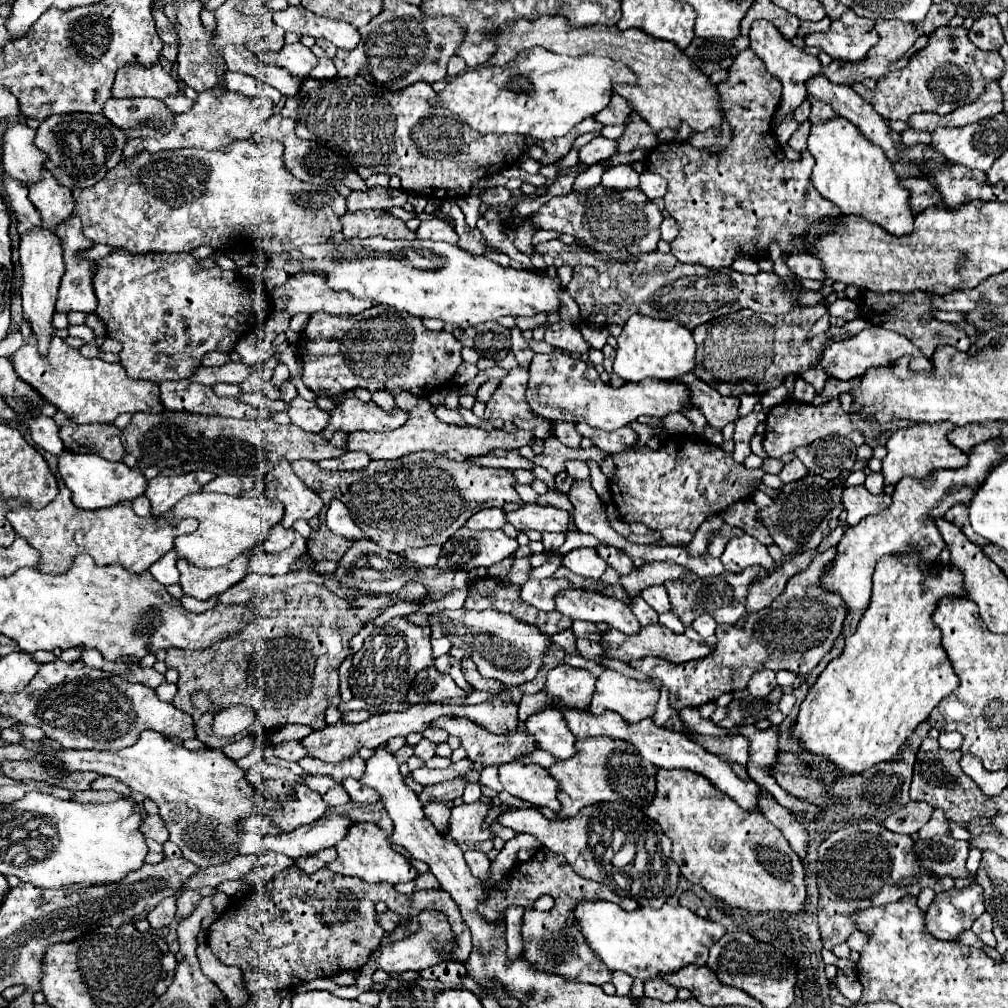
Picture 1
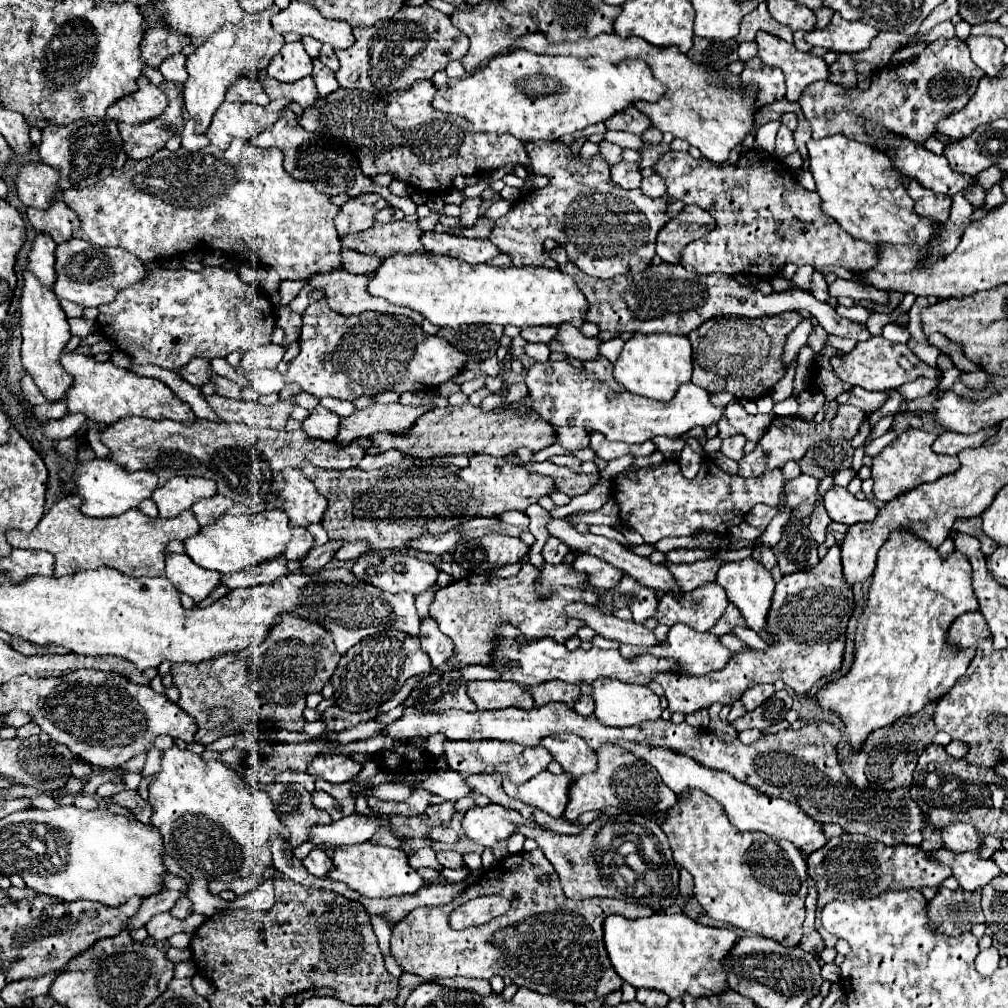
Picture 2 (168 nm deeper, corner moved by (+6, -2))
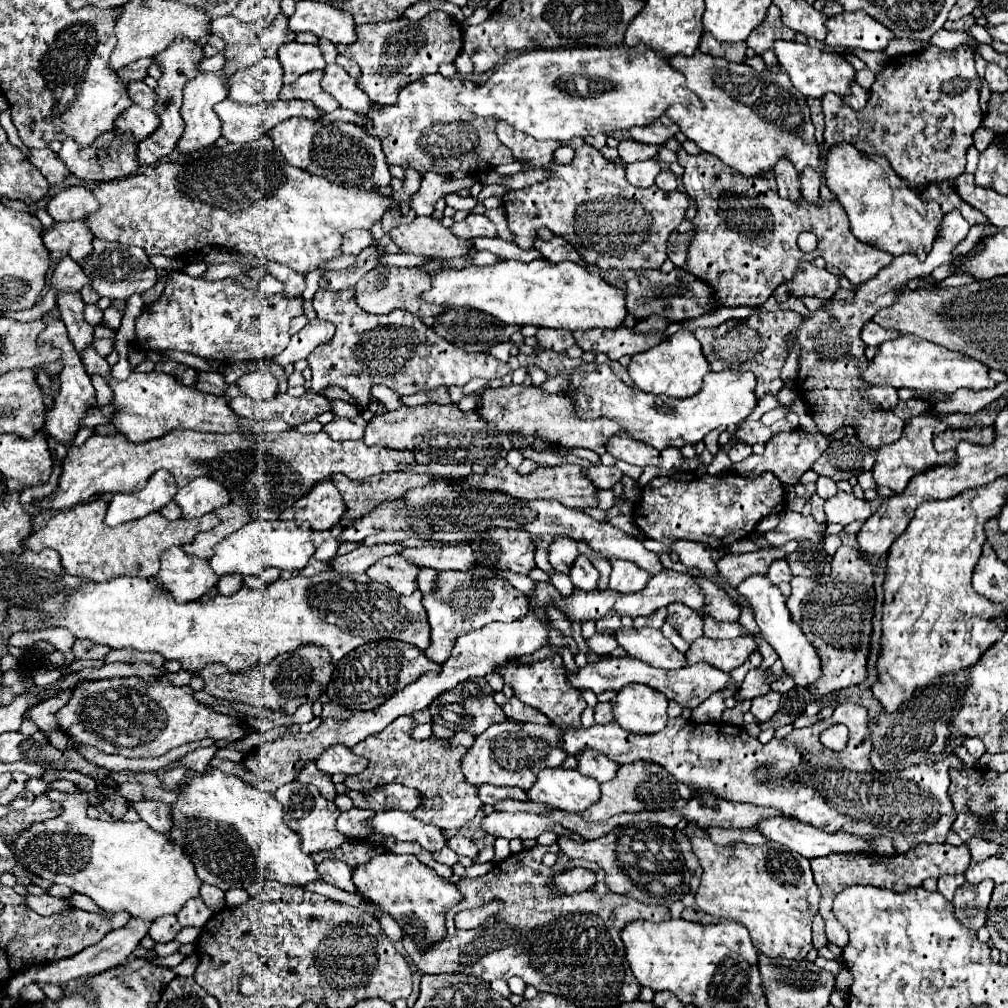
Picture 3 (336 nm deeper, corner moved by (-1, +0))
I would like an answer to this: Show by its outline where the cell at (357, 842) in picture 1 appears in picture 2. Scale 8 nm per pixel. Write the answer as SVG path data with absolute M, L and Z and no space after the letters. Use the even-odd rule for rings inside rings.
M371 842L355 844L355 846L339 846L333 852L333 864L335 864L335 872L331 872L333 880L345 882L349 888L369 898L409 894L409 892L417 892L425 884L425 880L417 874L417 870L409 866L409 860L401 850L377 846Z

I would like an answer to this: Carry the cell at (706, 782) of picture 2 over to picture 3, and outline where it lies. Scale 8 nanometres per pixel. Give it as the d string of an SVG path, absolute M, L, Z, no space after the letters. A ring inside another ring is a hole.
M772 816L772 818L762 818L758 824L756 824L756 830L772 840L772 842L778 842L794 852L798 852L800 856L812 860L812 858L818 858L818 856L828 856L830 852L874 852L874 848L864 840L864 838L858 838L858 836L852 836L852 834L846 834L842 830L838 832L824 832L824 830L818 830L814 826L806 826L802 822L798 822L796 818L790 818L790 816Z

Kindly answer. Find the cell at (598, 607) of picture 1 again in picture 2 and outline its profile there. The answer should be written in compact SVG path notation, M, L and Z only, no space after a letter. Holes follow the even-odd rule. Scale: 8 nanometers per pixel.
M571 604L567 608L569 616L579 616L579 620L585 620L587 626L591 626L599 636L607 640L615 640L619 644L639 644L639 646L655 646L657 638L651 630L647 630L643 624L637 624L633 620L625 622L615 618L613 614L603 614L599 608L593 608L591 604Z

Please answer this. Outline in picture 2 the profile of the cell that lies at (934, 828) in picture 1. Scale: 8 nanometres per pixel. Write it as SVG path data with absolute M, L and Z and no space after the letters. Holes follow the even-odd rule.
M949 824L947 828L941 828L941 838L945 842L945 848L961 854L961 852L979 852L983 844L983 834L977 832L973 824Z

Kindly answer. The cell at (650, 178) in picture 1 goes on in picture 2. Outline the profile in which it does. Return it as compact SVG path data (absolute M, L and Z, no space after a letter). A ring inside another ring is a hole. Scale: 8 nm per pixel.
M653 174L653 176L649 176L649 178L643 180L641 190L643 190L647 196L651 196L651 198L661 198L661 196L665 196L667 186L665 186L665 180L663 180L661 176Z

